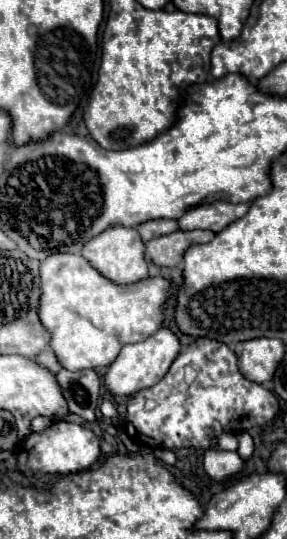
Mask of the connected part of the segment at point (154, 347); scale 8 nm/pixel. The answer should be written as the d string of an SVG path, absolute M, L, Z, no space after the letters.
M166 328L154 332L152 336L148 336L142 342L126 344L120 350L120 354L116 356L116 360L108 366L108 372L104 374L106 390L112 396L134 396L138 390L154 386L160 378L164 378L170 364L178 356L178 350L180 350L180 340Z

